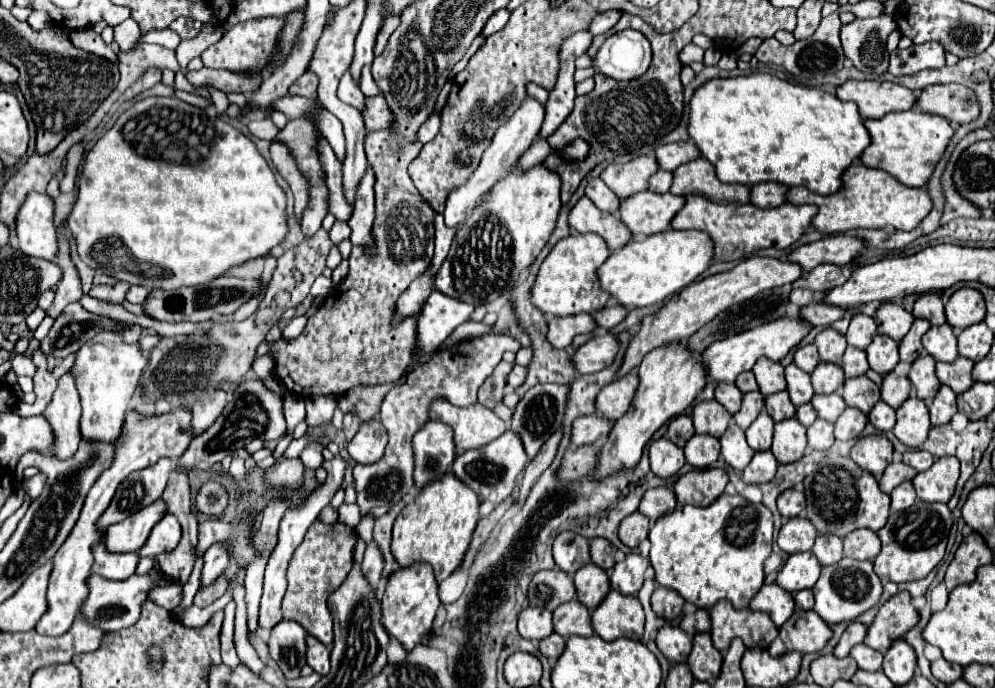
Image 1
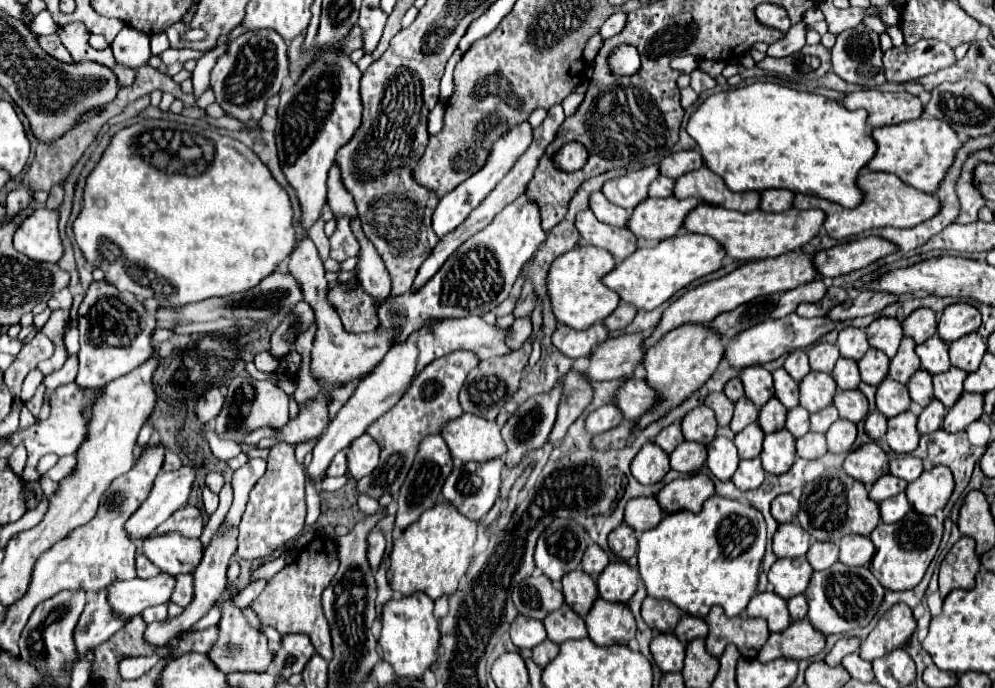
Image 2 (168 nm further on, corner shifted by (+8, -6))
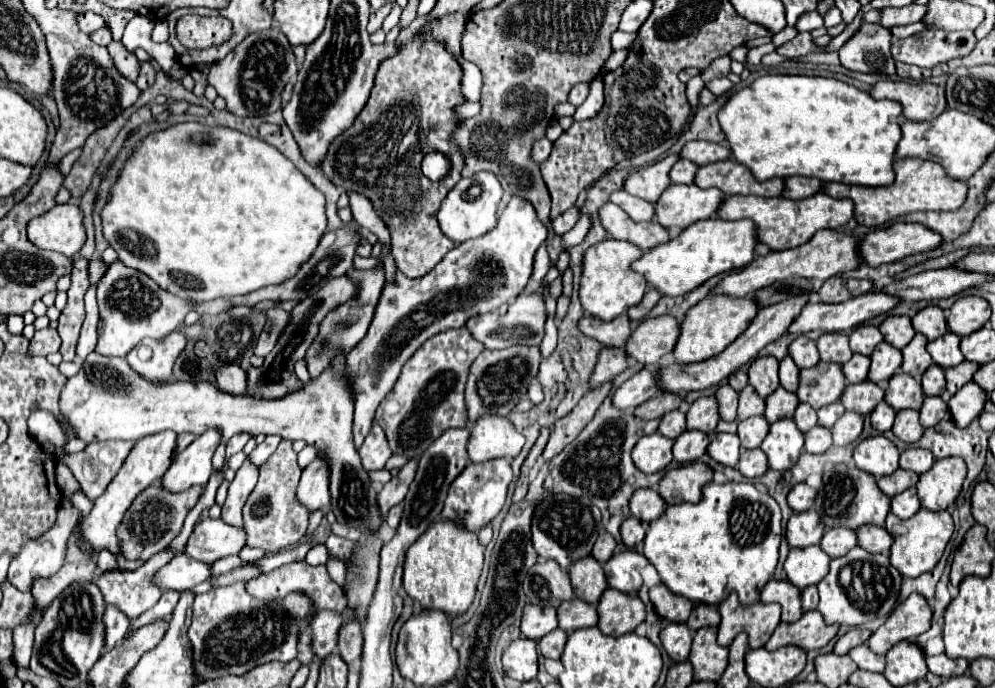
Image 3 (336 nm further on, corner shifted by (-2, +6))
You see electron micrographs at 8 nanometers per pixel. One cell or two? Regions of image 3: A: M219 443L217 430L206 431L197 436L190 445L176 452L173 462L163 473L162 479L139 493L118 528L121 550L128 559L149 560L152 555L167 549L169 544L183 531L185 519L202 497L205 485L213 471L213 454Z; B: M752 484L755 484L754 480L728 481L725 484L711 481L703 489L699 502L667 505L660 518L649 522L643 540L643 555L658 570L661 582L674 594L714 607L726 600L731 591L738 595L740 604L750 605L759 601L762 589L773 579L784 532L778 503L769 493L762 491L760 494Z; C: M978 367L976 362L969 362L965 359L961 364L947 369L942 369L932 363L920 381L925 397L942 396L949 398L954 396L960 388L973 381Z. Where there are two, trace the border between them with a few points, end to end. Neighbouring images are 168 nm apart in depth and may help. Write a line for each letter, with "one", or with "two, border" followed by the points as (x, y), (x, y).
A: two, border (158, 482), (164, 490), (171, 492), (184, 491), (189, 487), (198, 485), (204, 487)
B: one
C: two, border (945, 369), (946, 383), (946, 397)

